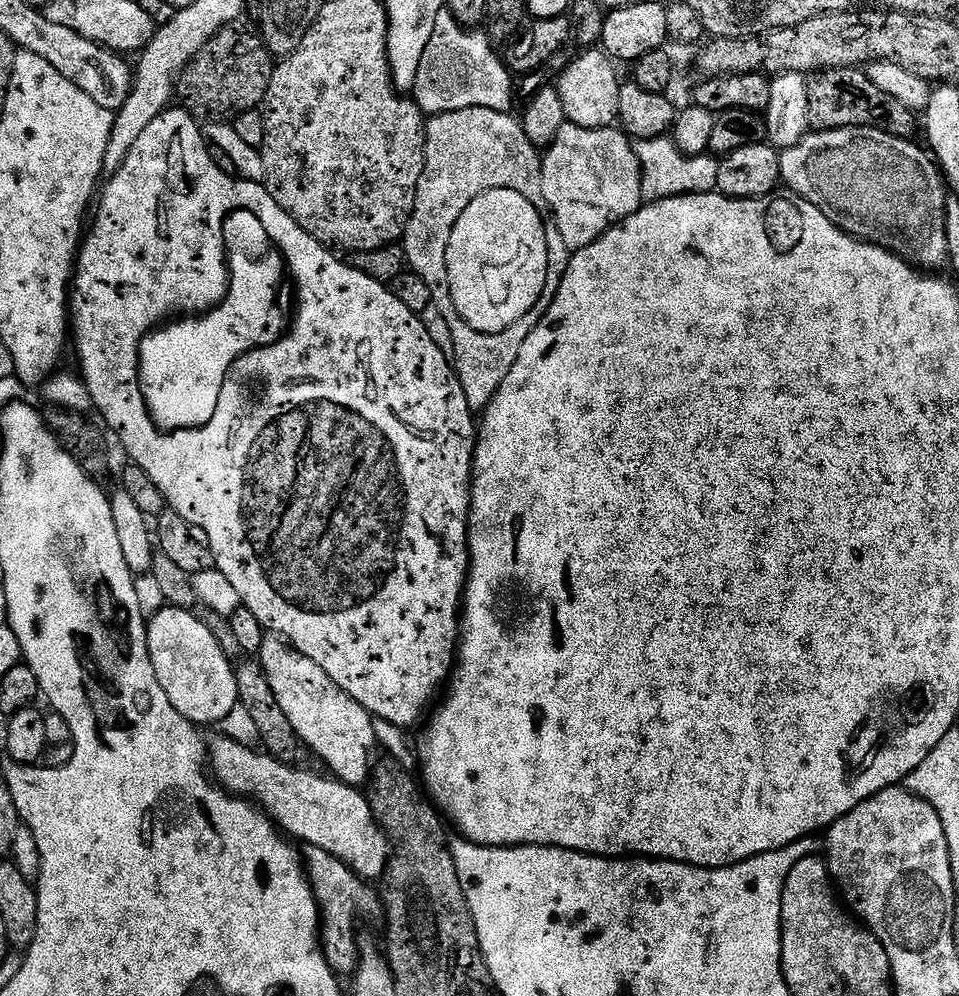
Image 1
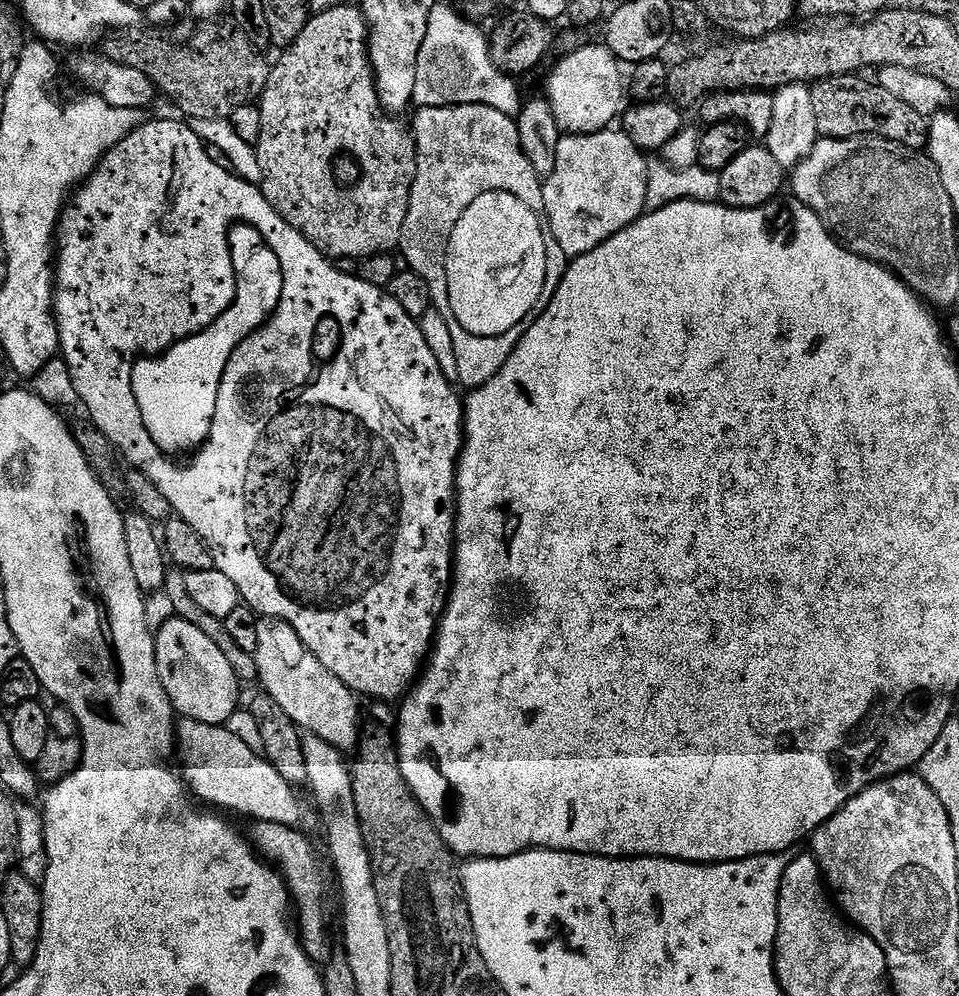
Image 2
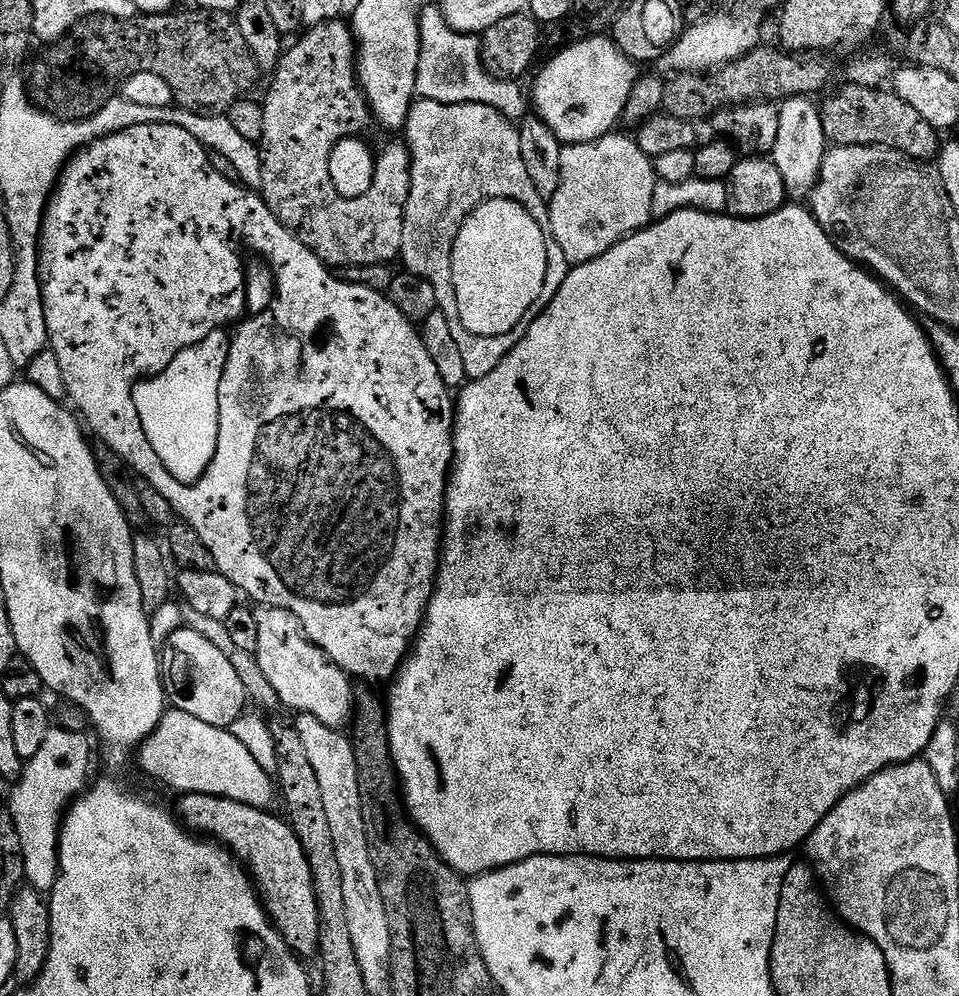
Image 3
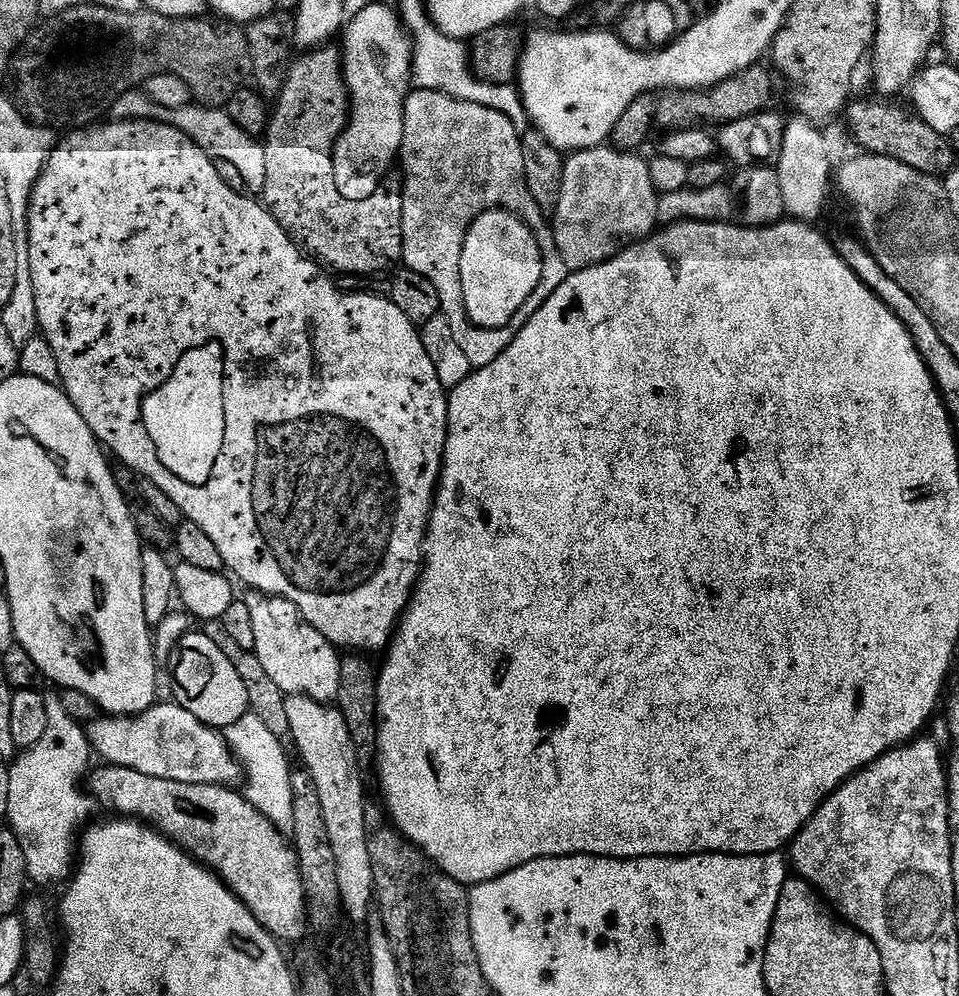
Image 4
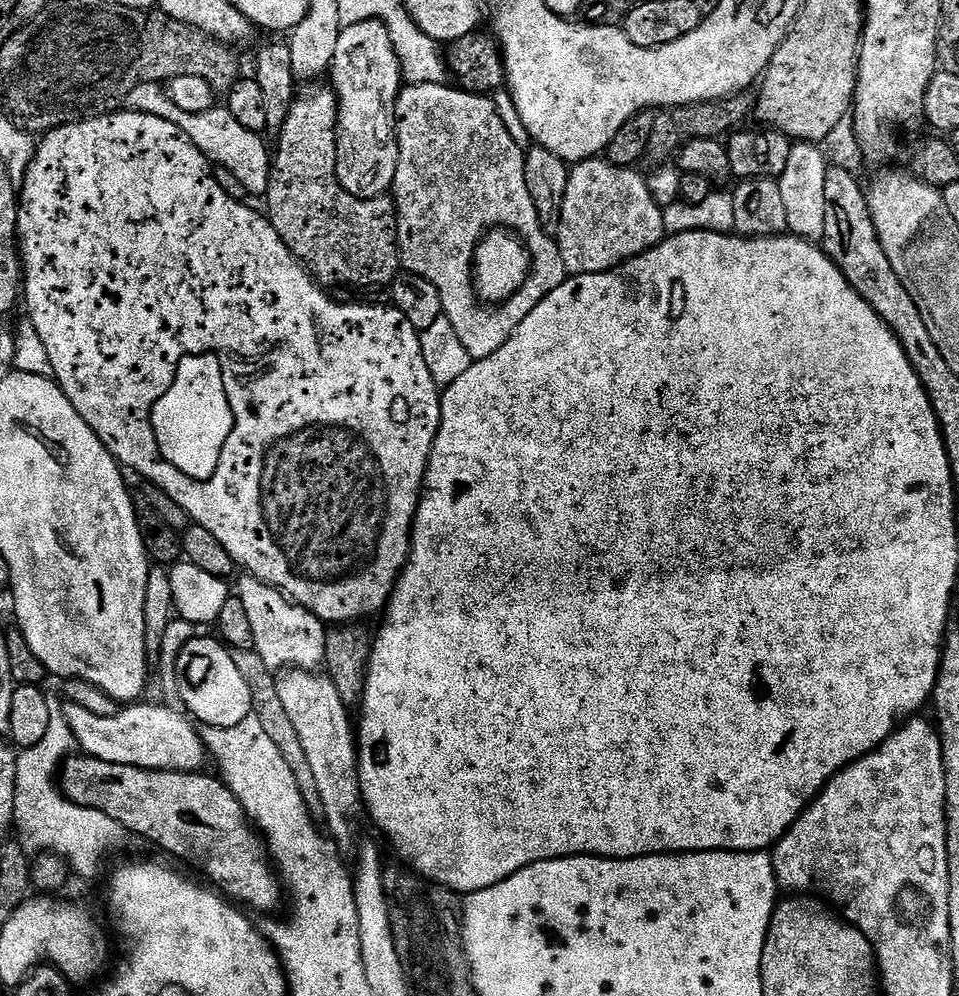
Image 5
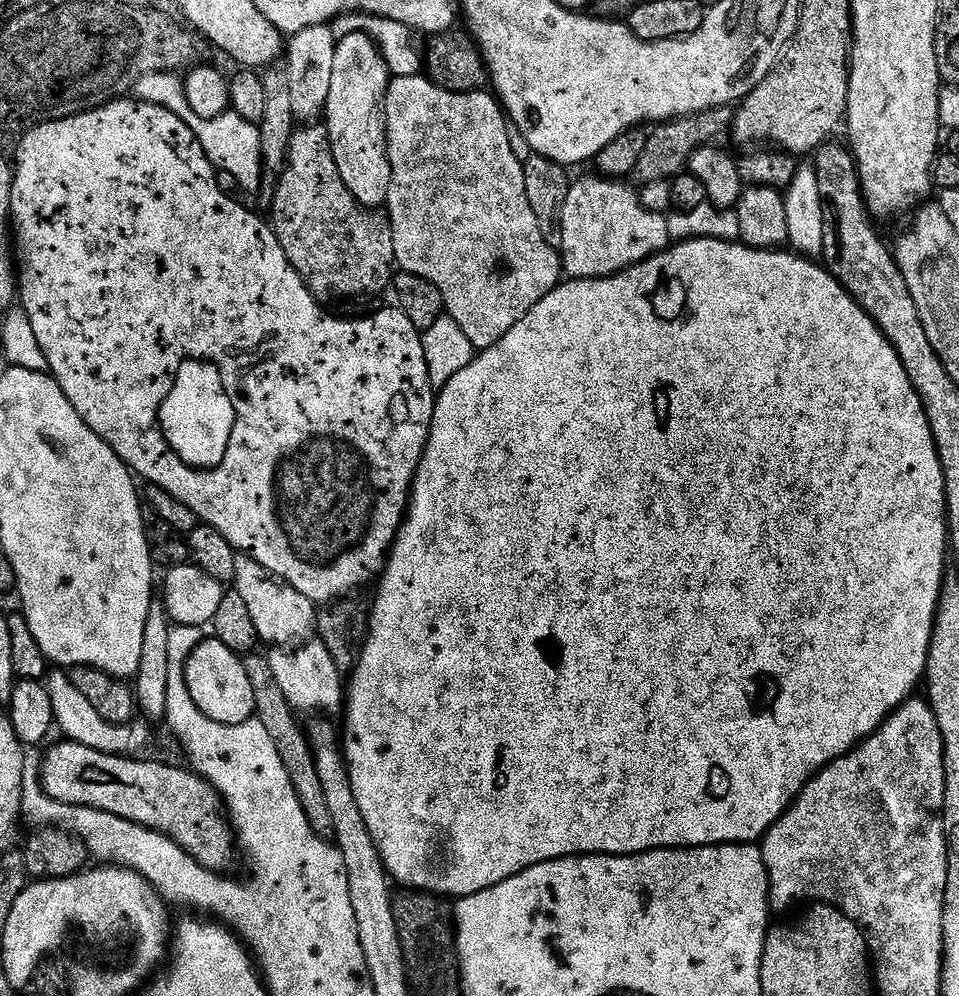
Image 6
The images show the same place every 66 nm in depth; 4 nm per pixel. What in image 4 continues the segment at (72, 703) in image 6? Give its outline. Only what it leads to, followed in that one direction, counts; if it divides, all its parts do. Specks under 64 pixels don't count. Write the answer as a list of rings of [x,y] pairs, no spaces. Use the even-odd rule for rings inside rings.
[[[157,702],[138,716],[93,720],[86,728],[93,753],[99,759],[101,756],[105,765],[133,768],[138,774],[150,774],[150,778],[191,784],[239,785],[242,780],[240,761],[223,735],[198,722],[198,718],[181,704],[167,703]]]

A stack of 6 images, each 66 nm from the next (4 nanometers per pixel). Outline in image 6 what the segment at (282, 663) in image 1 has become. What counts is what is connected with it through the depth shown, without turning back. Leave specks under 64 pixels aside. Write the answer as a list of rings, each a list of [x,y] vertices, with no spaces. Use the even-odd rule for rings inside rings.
[[[247,554],[237,555],[234,562],[234,590],[246,605],[246,611],[254,617],[254,630],[268,646],[299,646],[317,631],[317,605],[306,594],[298,594],[294,586],[284,583],[279,576],[271,576]]]

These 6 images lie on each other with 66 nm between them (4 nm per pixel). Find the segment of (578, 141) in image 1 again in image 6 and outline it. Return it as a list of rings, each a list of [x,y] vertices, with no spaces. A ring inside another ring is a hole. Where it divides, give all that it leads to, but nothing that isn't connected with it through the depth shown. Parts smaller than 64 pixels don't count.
[[[591,174],[585,180],[571,185],[566,202],[560,205],[558,251],[562,257],[562,272],[573,280],[597,280],[599,276],[615,276],[651,256],[657,256],[669,247],[668,216],[654,214],[640,205],[639,191],[624,180],[609,180],[599,174]]]

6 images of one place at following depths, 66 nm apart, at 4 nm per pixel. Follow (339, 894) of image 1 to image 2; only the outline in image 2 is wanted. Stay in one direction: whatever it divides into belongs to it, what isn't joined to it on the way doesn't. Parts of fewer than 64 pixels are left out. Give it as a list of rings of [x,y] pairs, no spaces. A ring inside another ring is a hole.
[[[257,820],[251,826],[250,840],[257,853],[275,865],[284,877],[284,883],[288,885],[290,900],[294,905],[294,920],[298,925],[304,952],[313,961],[320,962],[328,948],[328,876],[324,873],[319,850],[303,836],[300,828],[266,820]]]

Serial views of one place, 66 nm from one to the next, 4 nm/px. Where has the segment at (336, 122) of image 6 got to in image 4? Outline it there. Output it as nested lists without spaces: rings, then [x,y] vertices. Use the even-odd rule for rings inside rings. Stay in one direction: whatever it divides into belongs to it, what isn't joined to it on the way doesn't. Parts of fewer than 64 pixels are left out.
[[[369,2],[361,12],[355,13],[347,21],[346,27],[342,32],[342,39],[344,38],[344,44],[342,43],[342,59],[344,61],[344,81],[348,87],[348,99],[351,104],[350,115],[348,118],[348,124],[344,127],[344,133],[336,139],[336,145],[332,151],[332,161],[334,162],[334,186],[340,188],[340,192],[348,200],[365,200],[370,198],[370,194],[374,194],[374,190],[378,190],[380,183],[389,175],[388,172],[397,163],[400,147],[402,146],[402,138],[404,137],[404,103],[408,100],[408,93],[413,87],[412,80],[412,38],[411,35],[404,27],[404,23],[400,18],[400,13],[395,7],[392,8],[388,4],[376,4],[376,2]]]

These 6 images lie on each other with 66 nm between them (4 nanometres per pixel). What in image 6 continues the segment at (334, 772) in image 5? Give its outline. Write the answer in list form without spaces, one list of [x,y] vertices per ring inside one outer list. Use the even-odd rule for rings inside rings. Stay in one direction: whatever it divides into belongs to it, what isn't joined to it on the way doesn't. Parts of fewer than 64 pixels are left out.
[[[318,638],[309,639],[295,650],[288,646],[276,646],[267,653],[270,670],[274,670],[274,678],[282,694],[286,694],[286,702],[295,708],[297,713],[304,714],[307,708],[321,708],[321,713],[339,713],[346,704],[346,680],[335,666],[329,650]]]

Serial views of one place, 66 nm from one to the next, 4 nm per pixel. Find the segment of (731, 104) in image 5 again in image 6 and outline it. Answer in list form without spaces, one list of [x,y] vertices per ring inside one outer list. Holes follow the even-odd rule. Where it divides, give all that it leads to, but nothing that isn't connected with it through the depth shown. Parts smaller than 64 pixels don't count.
[[[731,107],[711,108],[701,112],[692,112],[688,116],[678,116],[675,120],[665,120],[655,125],[656,129],[648,132],[648,141],[643,150],[634,173],[637,185],[650,182],[673,181],[687,169],[694,150],[715,145],[720,135],[727,133],[732,127],[734,115]],[[637,180],[637,181],[636,181]]]

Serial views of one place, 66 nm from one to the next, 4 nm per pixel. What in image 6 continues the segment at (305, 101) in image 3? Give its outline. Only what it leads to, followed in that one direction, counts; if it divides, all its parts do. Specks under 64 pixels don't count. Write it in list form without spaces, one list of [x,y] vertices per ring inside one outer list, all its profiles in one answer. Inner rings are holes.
[[[309,123],[307,126],[297,127],[296,131],[292,133],[288,160],[284,163],[284,170],[279,173],[277,180],[280,181],[276,184],[276,194],[272,198],[272,216],[270,215],[272,232],[278,238],[278,246],[282,246],[282,250],[286,250],[286,258],[290,262],[290,266],[294,266],[294,270],[298,270],[298,274],[304,279],[305,286],[312,291],[313,296],[317,298],[360,296],[363,292],[384,292],[387,288],[389,291],[393,287],[394,273],[397,271],[398,265],[394,254],[392,223],[388,221],[387,215],[383,211],[363,208],[354,198],[354,194],[350,194],[350,190],[346,190],[346,182],[342,182],[342,178],[338,174],[338,166],[334,162],[334,154],[330,150],[328,130],[323,123]]]

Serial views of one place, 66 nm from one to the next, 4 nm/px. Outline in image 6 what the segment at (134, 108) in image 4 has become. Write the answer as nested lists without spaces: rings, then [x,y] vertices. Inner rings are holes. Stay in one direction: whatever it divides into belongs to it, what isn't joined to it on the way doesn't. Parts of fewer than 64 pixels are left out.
[[[176,72],[146,74],[142,80],[136,83],[134,89],[135,99],[145,100],[154,106],[162,106],[166,110],[178,114],[178,118],[182,118],[182,122],[186,122],[186,126],[190,126],[190,130],[194,130],[202,150],[208,156],[208,161],[217,172],[234,174],[234,178],[238,178],[238,182],[244,187],[245,193],[251,194],[251,192],[258,191],[260,179],[265,179],[266,176],[262,162],[259,127],[228,114],[213,120],[198,118],[198,114],[194,114],[194,110],[191,108],[178,108],[182,93],[184,93],[184,81]]]

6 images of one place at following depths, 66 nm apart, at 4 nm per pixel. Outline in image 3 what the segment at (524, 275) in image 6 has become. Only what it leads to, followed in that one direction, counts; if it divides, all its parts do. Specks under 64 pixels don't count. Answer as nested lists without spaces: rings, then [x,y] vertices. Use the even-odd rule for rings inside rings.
[[[417,99],[408,111],[406,143],[412,155],[410,198],[404,207],[402,250],[403,267],[426,278],[434,286],[437,309],[450,324],[450,334],[458,342],[468,380],[486,378],[494,366],[514,350],[516,332],[501,336],[470,334],[462,326],[454,291],[452,251],[458,230],[469,214],[489,198],[513,200],[541,222],[547,221],[549,201],[538,192],[522,154],[517,125],[498,110],[480,104],[443,104]]]

